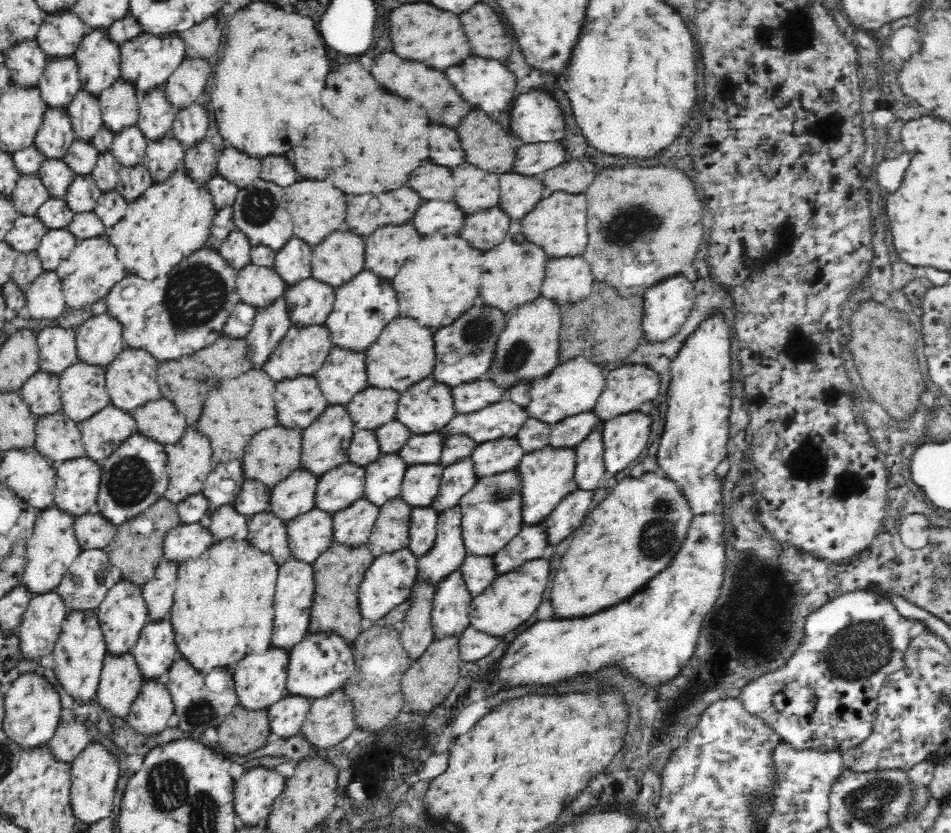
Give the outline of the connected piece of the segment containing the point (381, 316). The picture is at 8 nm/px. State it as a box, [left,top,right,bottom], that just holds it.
[324,269,398,352]

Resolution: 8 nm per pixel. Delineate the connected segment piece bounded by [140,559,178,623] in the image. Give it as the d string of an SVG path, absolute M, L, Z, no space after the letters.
M162 559L156 569L155 576L141 587L140 594L144 597L148 607L150 622L160 622L170 614L172 608L172 594L176 582L177 564Z

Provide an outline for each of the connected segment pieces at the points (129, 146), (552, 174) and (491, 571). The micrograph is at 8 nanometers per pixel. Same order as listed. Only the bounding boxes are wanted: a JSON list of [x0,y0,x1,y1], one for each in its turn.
[[110,127,146,167],[540,162,592,194],[460,557,497,598]]

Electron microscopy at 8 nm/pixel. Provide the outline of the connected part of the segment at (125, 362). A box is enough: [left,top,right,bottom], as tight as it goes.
[105,350,160,413]

